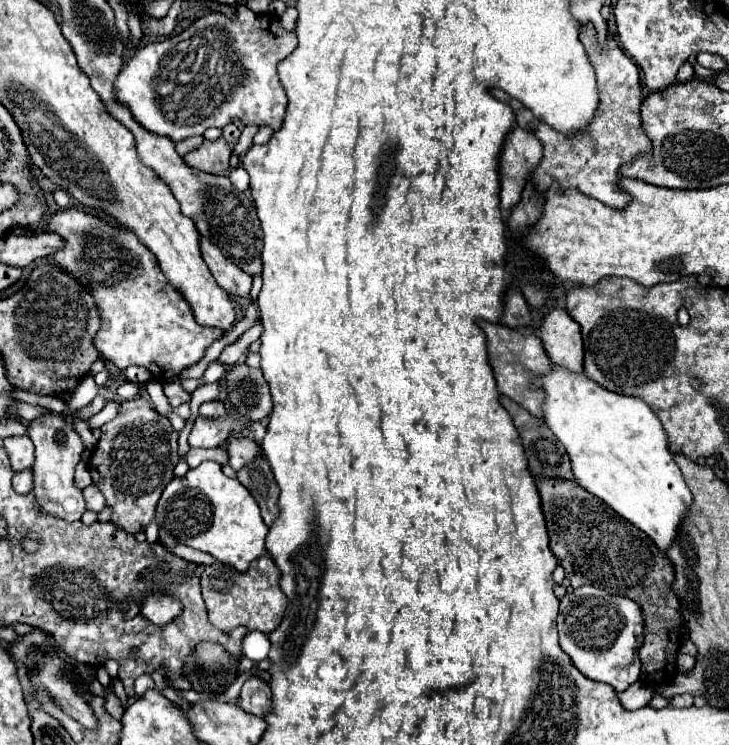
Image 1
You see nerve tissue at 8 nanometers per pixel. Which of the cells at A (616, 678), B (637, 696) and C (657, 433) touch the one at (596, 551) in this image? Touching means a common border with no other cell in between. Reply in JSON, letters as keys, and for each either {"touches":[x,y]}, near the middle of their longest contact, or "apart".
{"A":{"touches":[633,602]},"B":{"touches":[647,683]},"C":{"touches":[622,517]}}

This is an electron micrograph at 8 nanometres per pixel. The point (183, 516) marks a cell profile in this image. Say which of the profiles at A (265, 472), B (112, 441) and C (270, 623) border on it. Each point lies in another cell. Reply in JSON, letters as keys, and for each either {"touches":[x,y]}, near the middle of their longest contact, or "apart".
{"A":{"touches":[255,500]},"B":{"touches":[160,496]},"C":{"touches":[233,566]}}

